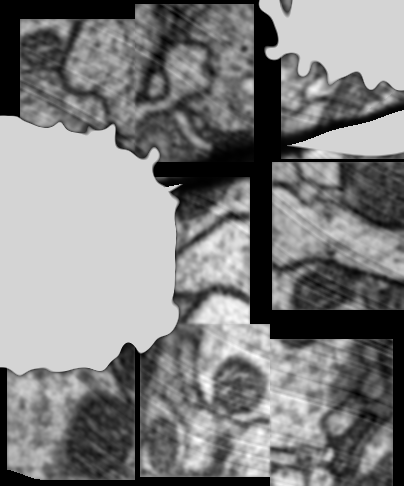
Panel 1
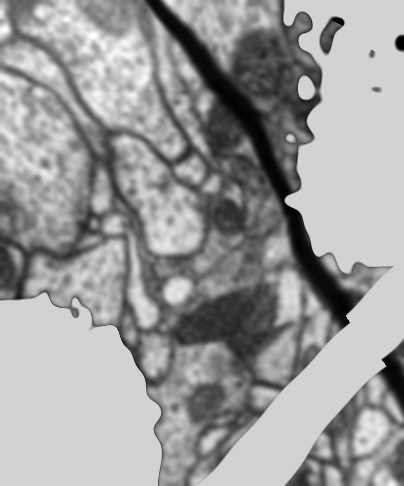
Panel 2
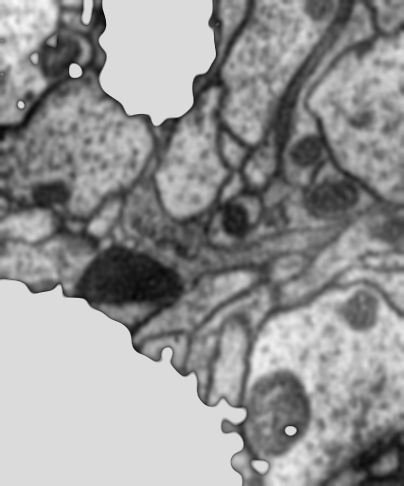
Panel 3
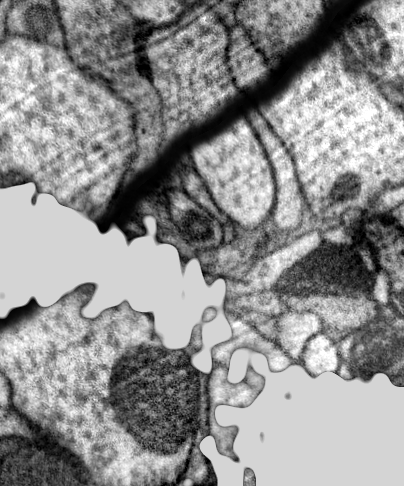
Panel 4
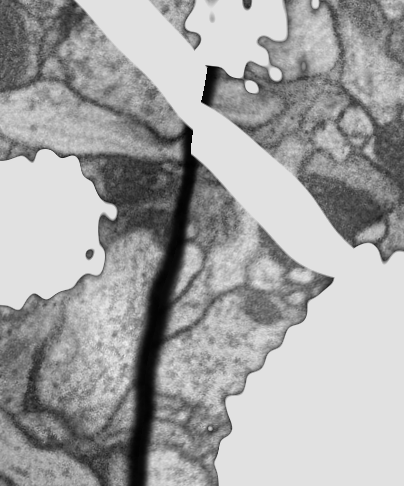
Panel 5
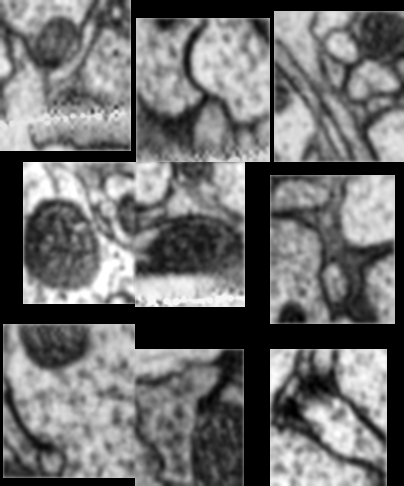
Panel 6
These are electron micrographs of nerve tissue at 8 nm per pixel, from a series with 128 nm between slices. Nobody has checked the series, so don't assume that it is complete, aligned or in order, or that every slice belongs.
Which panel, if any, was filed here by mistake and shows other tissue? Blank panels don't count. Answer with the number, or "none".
none

